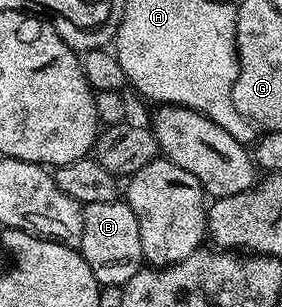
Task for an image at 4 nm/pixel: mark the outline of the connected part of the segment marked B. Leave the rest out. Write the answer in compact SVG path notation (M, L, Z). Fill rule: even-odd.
M122 199L92 203L83 208L82 218L84 231L80 252L88 267L92 267L92 275L96 275L99 286L126 285L128 279L132 279L132 275L136 275L144 267L140 247L140 223L136 223L132 207Z

